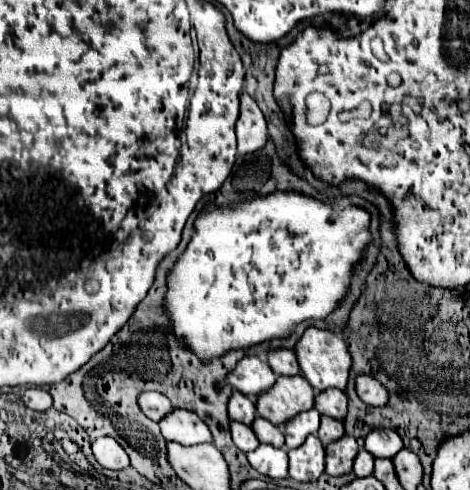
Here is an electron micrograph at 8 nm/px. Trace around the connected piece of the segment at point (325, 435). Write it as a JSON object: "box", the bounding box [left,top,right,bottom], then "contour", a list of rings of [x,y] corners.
{"box":[317,416,345,446],"contour":[[[321,416],[321,428],[317,432],[317,438],[321,440],[323,446],[327,446],[329,442],[335,442],[339,438],[345,436],[345,430],[343,430],[343,422],[335,420],[335,418],[327,418],[327,416]]]}

